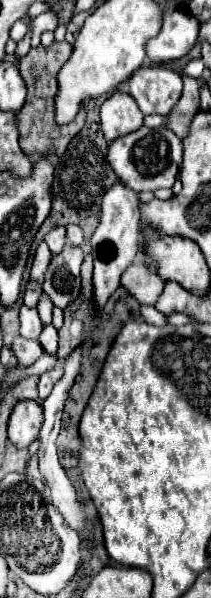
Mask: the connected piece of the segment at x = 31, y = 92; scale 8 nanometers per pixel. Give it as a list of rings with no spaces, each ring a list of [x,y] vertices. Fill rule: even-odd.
[[[54,41],[50,47],[38,47],[38,49],[30,49],[30,53],[26,57],[20,59],[20,75],[24,77],[26,85],[28,85],[28,99],[24,109],[16,115],[16,125],[18,125],[18,133],[20,133],[20,147],[26,155],[64,155],[66,145],[70,143],[70,139],[84,127],[86,121],[86,107],[82,105],[82,111],[76,115],[74,121],[70,121],[70,125],[66,127],[58,127],[54,123],[54,97],[58,91],[58,71],[62,69],[62,65],[70,59],[72,55],[72,45],[68,41]]]

